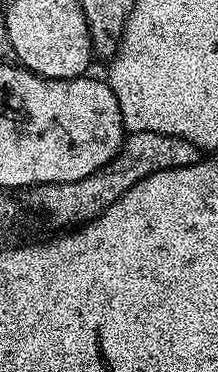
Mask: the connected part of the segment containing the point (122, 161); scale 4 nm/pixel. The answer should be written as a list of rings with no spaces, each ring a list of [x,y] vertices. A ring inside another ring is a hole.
[[[134,132],[125,137],[120,145],[120,152],[98,172],[86,176],[82,180],[74,180],[66,184],[46,184],[33,186],[28,202],[40,214],[45,214],[50,221],[60,228],[75,228],[92,222],[114,200],[118,200],[138,180],[146,180],[146,176],[154,176],[154,172],[162,172],[170,168],[186,168],[200,161],[202,152],[190,140],[182,140],[178,136],[166,136],[162,132]]]

